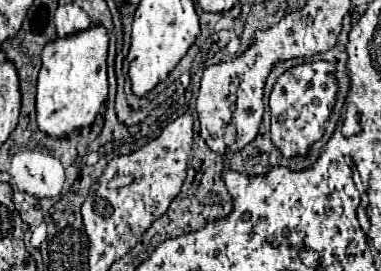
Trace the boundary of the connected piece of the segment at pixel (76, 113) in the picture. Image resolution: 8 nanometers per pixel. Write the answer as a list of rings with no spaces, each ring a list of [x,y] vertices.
[[[98,24],[44,46],[36,96],[36,122],[42,132],[60,138],[94,122],[108,96],[106,56],[108,30]]]

